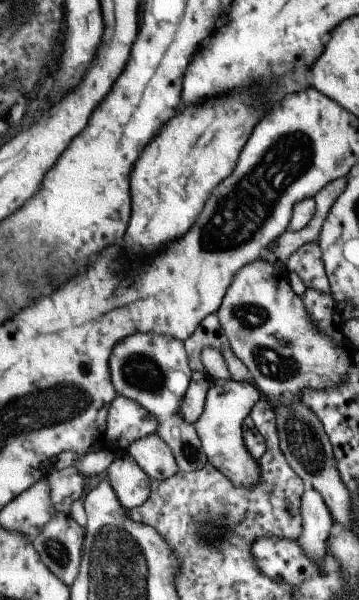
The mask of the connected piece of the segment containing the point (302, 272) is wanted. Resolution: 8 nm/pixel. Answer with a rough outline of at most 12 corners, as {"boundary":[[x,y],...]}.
{"boundary":[[317,240],[285,260],[306,288],[330,294]]}

